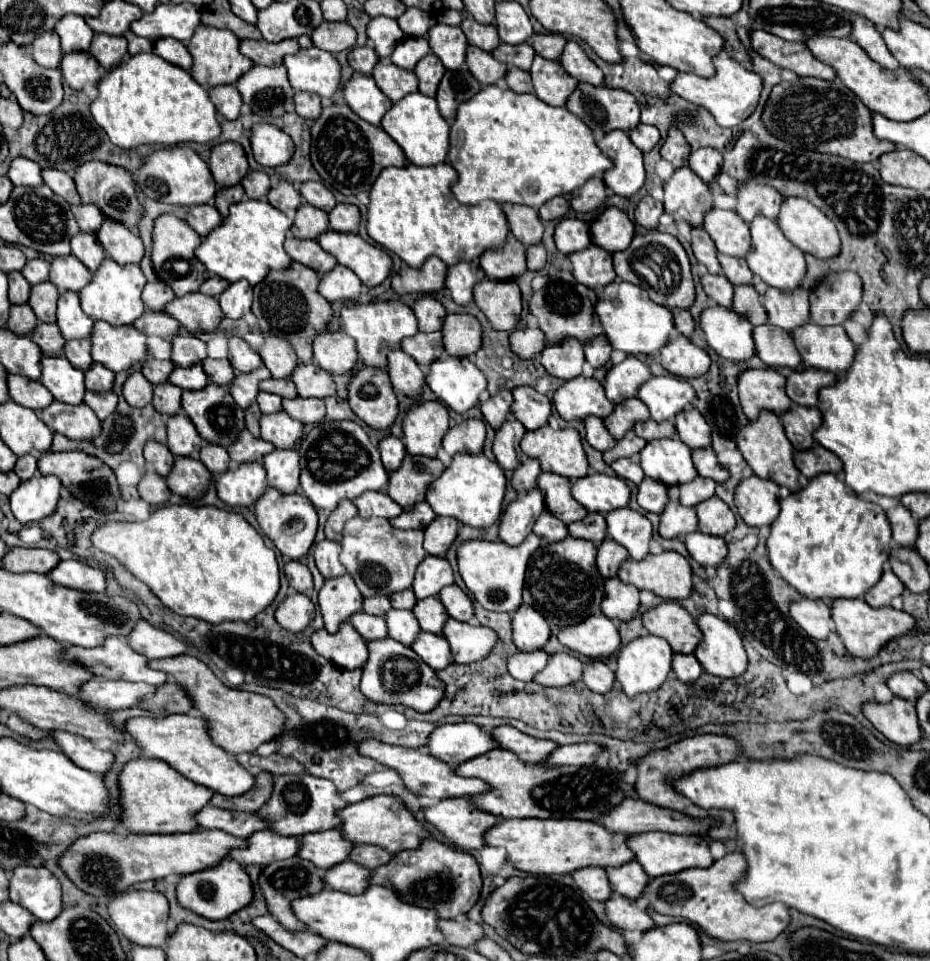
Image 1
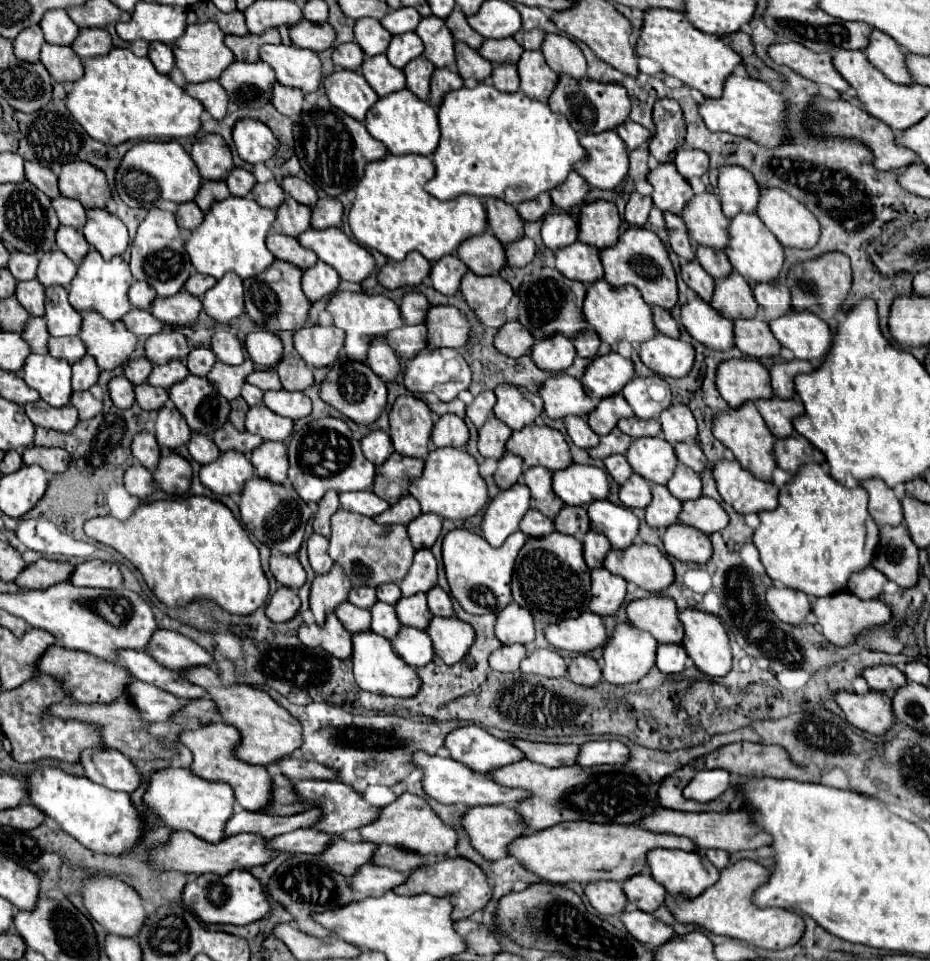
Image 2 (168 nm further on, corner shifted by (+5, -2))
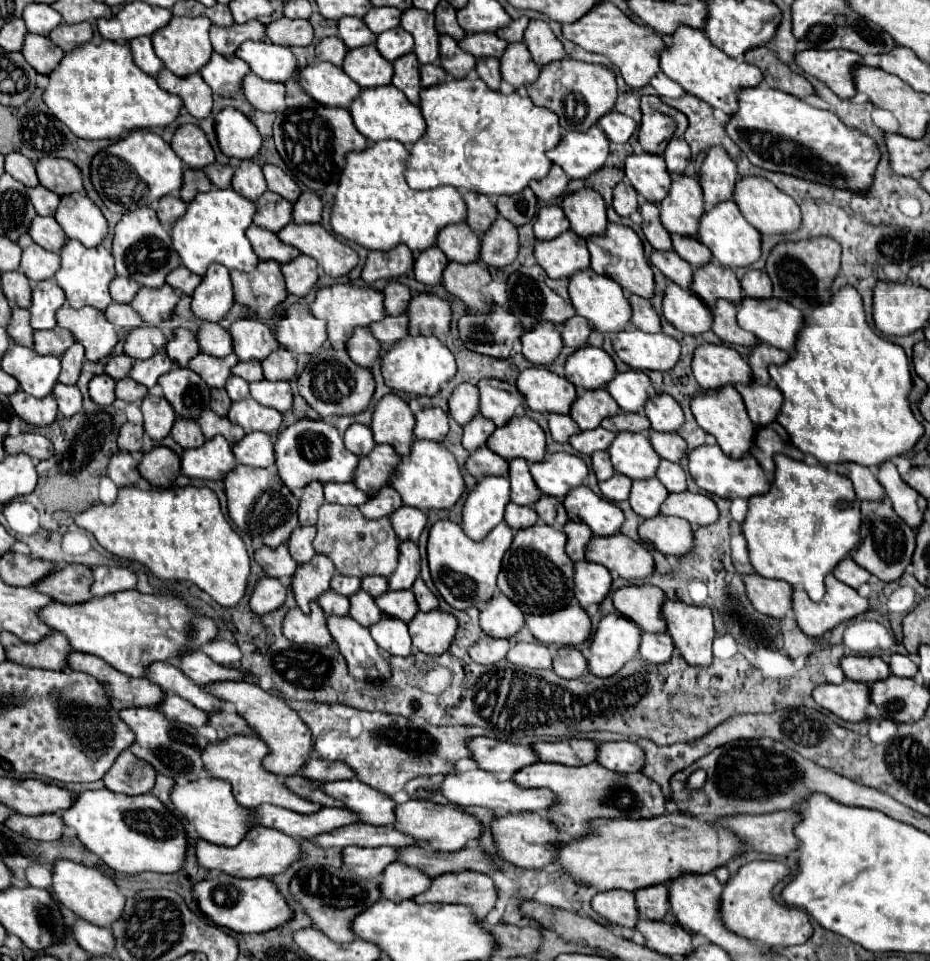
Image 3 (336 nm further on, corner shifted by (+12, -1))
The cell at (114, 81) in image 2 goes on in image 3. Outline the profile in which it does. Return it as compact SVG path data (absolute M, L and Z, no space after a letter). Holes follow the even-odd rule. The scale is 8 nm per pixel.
M102 39L96 45L90 41L70 53L66 53L64 59L60 61L60 65L48 77L50 77L50 85L44 91L44 103L80 139L118 141L132 131L142 131L142 129L152 129L152 127L168 127L180 115L180 109L184 105L182 99L160 89L158 81L154 77L150 77L140 67L136 67L128 43L116 43L116 41Z

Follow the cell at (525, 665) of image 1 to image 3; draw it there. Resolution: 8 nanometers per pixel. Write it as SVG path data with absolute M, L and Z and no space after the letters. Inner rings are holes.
M484 635L478 643L474 643L474 647L470 647L470 657L480 665L494 665L506 657L508 649L510 645L506 639L490 639Z

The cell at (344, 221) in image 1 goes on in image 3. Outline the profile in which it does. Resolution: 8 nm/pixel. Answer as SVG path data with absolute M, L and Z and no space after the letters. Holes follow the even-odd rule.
M302 193L294 203L294 223L320 223L324 203L316 193Z

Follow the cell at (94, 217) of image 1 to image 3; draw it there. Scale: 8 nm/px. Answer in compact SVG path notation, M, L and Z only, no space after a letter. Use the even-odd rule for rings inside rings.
M42 185L30 189L30 199L32 199L38 215L54 215L58 205L60 205L60 195L48 191Z

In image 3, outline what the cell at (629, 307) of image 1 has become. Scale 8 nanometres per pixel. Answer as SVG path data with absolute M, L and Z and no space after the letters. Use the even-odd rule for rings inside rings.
M592 269L580 271L578 275L572 275L570 279L570 299L576 309L576 315L588 319L592 329L600 333L620 333L630 327L630 317L632 317L632 307L628 299L624 297L624 291L618 283L604 275L596 275Z

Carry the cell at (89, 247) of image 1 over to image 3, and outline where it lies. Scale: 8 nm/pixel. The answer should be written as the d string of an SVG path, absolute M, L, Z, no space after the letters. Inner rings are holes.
M36 215L34 223L30 225L30 237L40 247L54 251L54 253L58 253L66 243L66 235L62 233L62 227L58 227L58 221L54 217Z

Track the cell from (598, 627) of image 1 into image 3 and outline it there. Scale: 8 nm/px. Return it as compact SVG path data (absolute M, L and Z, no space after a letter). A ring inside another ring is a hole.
M572 603L554 615L528 615L526 627L540 643L554 643L560 647L576 647L592 633L590 617L582 607L578 607L578 603Z

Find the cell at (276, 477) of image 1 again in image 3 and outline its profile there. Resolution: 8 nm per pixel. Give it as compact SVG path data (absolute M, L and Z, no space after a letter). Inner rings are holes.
M248 433L242 441L234 445L234 455L238 463L248 465L248 467L270 467L276 461L274 455L274 445L266 433Z

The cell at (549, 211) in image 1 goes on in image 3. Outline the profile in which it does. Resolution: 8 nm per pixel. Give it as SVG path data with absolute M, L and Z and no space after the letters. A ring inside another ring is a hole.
M526 189L522 193L518 193L518 195L504 195L496 203L498 213L502 217L506 217L508 221L512 221L516 227L526 225L526 223L530 223L534 219L536 205L538 205L538 199L536 199L532 189Z

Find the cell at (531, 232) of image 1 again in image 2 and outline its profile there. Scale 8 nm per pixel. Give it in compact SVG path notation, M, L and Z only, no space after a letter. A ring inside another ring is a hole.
M487 198L485 210L491 222L491 232L495 238L499 238L501 244L511 244L517 240L517 236L523 236L521 216L511 204Z

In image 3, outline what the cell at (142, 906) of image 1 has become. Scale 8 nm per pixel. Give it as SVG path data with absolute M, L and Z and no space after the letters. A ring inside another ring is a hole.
M60 859L54 863L52 877L54 877L54 893L58 901L64 903L70 911L74 911L80 919L94 923L98 927L112 927L122 917L126 897L120 893L116 883L104 873L100 873L98 869L90 869L68 859Z

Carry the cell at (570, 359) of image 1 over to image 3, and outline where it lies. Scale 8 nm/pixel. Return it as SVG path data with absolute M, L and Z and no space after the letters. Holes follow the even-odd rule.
M538 323L532 331L522 335L522 355L532 365L550 365L562 351L562 335L554 323Z

